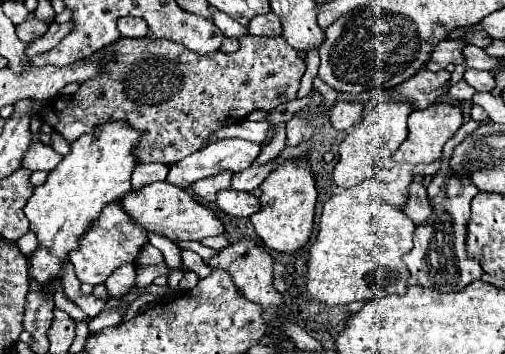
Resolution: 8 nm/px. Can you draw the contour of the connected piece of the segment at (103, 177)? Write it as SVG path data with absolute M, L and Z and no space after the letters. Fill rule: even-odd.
M121 119L97 125L95 131L85 133L71 143L71 151L53 171L49 171L47 181L41 187L35 187L25 205L25 215L41 245L31 255L31 275L43 283L47 291L51 291L47 285L49 279L61 277L61 261L77 247L79 237L89 229L91 221L97 219L99 211L131 191L131 173L139 165L135 147L139 145L141 135L143 131Z

